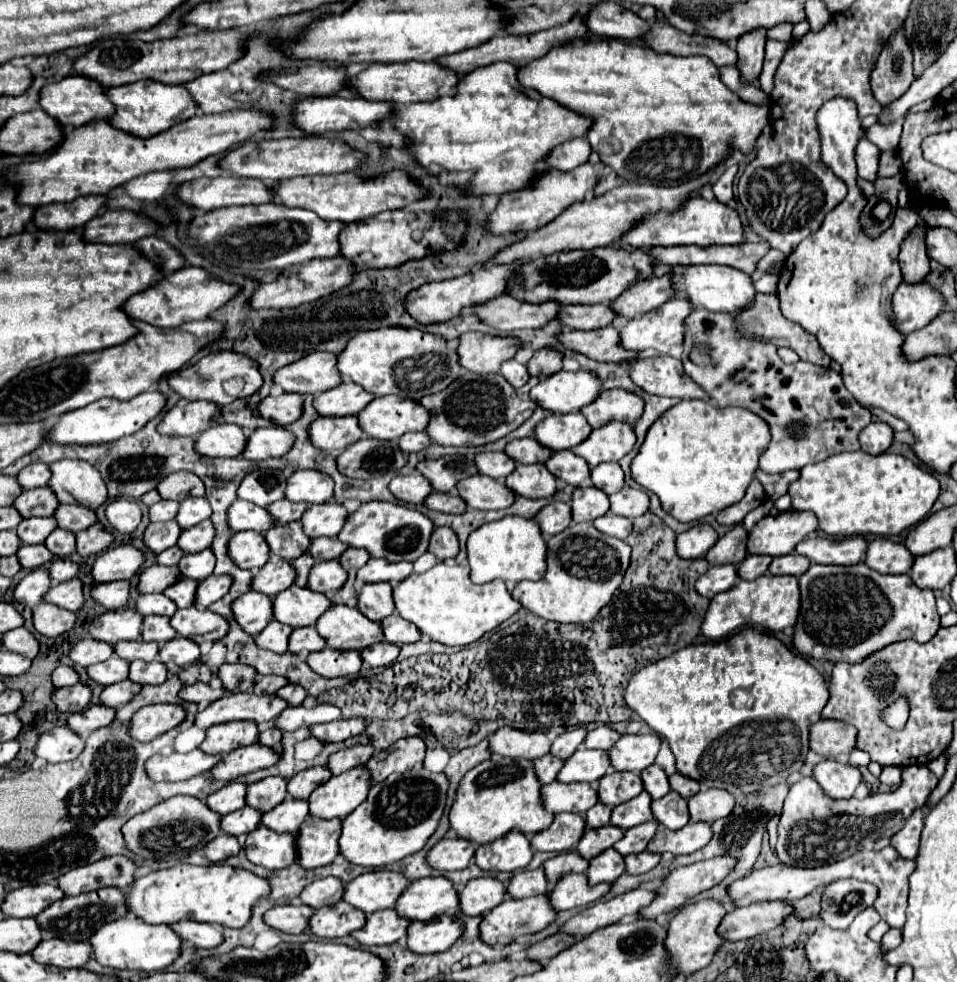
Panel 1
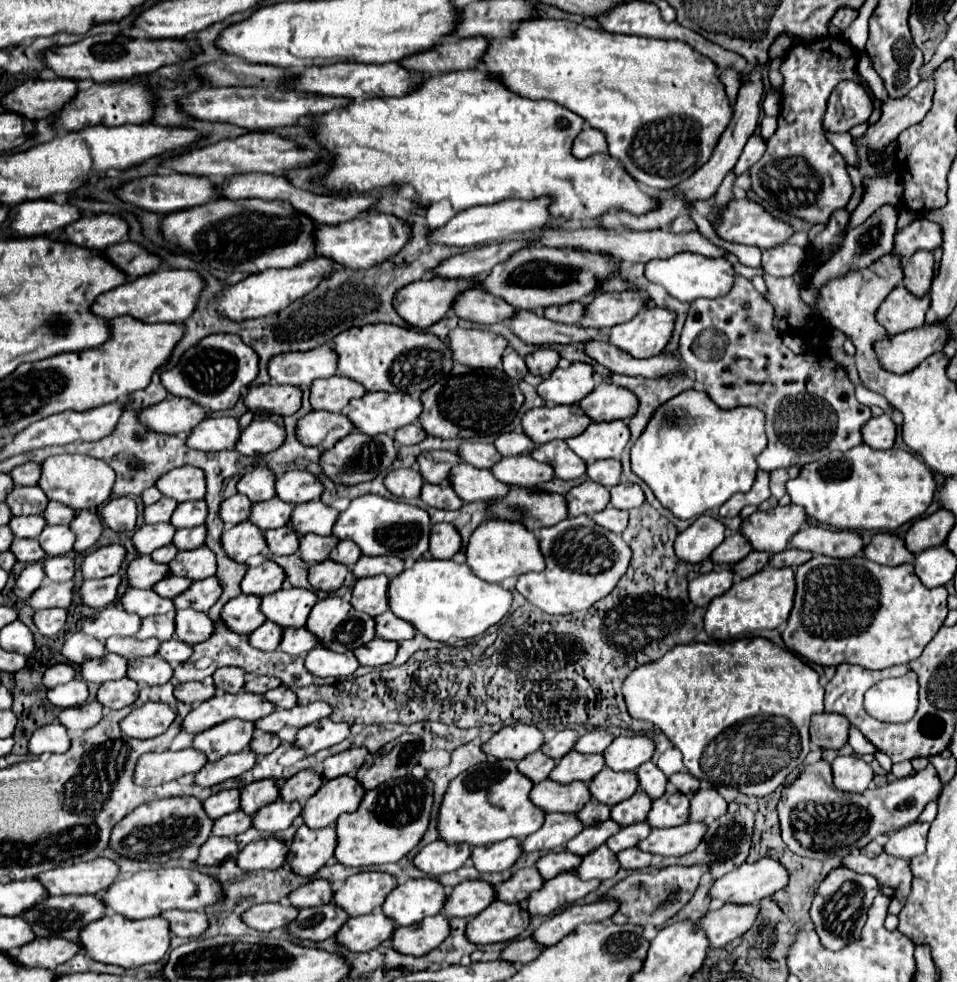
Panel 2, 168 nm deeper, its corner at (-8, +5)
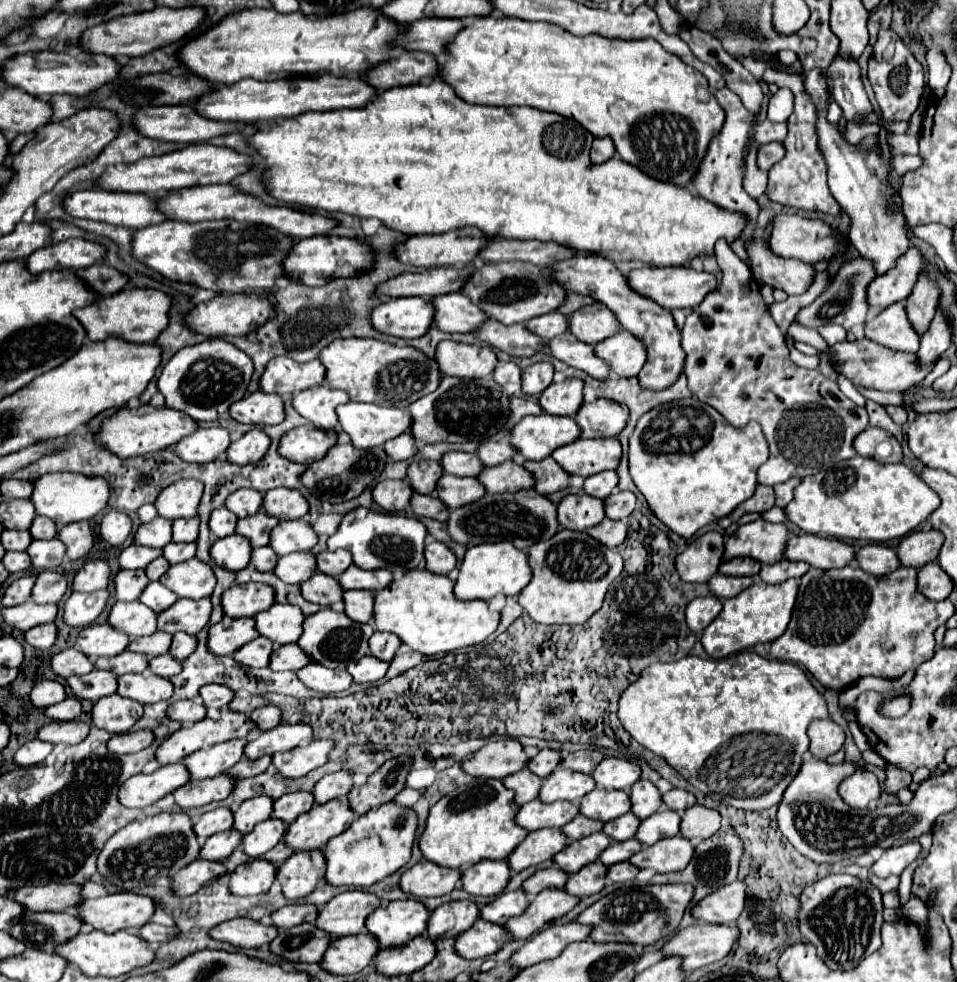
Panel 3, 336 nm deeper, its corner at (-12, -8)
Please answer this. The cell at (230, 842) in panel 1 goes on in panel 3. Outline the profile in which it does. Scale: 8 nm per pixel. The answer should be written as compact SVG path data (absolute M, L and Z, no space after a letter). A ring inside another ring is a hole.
M197 859L191 865L187 865L185 869L181 869L181 871L175 873L171 887L173 887L175 895L193 895L203 885L215 881L217 877L221 877L225 873L227 873L227 867L223 863Z

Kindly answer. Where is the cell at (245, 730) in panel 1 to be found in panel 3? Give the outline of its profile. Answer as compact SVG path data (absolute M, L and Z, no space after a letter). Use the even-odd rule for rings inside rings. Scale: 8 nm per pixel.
M233 739L233 741L217 743L209 749L191 753L181 763L189 769L191 779L217 777L217 775L229 771L243 757L245 745L247 745L247 739Z

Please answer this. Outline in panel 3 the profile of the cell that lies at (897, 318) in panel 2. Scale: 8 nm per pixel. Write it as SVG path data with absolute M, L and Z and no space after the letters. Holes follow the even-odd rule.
M901 301L889 305L875 319L867 321L865 337L893 351L909 351L909 353L917 353L921 339L915 327L909 323L905 303Z

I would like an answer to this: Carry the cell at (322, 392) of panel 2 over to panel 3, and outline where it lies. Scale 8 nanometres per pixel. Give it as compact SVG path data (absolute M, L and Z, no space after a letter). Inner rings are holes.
M329 385L311 387L293 397L293 407L301 413L307 421L321 429L337 427L337 405L347 403L349 395L345 391L331 389Z

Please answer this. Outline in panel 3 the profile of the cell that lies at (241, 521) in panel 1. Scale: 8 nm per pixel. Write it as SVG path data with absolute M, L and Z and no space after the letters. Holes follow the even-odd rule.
M221 507L221 509L215 509L211 513L211 519L209 519L209 529L211 529L211 535L221 539L221 537L227 537L227 535L233 535L235 529L237 529L237 521L239 517L229 511L227 507Z

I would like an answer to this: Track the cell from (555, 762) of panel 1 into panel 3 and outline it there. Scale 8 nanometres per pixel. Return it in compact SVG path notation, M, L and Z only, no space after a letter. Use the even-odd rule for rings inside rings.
M523 769L519 773L513 773L513 775L505 777L503 783L505 783L505 787L515 791L517 805L525 805L525 803L537 799L537 795L541 791L541 785L543 785L543 777L537 777L529 769Z

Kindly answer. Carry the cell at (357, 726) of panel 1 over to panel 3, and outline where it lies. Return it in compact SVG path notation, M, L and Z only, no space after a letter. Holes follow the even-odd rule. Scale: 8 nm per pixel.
M315 739L307 747L297 747L285 753L275 753L273 765L283 777L297 779L325 765L329 761L329 753L333 747L335 743L331 739Z

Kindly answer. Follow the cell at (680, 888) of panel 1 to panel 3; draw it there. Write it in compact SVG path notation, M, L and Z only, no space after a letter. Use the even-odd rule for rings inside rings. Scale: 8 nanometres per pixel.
M635 885L625 887L619 891L613 891L587 907L577 921L581 923L593 923L595 929L591 933L593 941L609 943L609 941L627 941L635 945L653 945L659 939L671 937L677 933L679 923L683 919L685 909L689 907L693 899L693 885Z

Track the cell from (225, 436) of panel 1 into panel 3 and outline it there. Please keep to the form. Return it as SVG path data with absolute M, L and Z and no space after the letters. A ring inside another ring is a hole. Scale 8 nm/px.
M223 427L197 429L175 445L175 453L187 463L209 463L219 459L231 445L229 431Z

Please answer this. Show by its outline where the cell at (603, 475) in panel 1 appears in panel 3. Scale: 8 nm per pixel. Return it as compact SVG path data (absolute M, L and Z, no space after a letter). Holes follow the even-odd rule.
M605 471L605 473L597 473L593 477L585 479L585 487L583 491L587 495L593 495L597 499L607 499L619 485L619 477L615 471Z

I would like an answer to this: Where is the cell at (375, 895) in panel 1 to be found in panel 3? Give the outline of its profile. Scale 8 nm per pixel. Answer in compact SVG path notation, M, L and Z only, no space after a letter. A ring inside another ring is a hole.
M345 891L335 895L319 913L317 927L331 935L357 935L365 929L367 917L381 905L381 899L369 891Z

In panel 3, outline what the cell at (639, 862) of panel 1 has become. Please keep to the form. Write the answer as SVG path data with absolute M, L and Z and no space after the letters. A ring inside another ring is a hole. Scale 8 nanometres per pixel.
M621 861L613 867L609 867L607 879L609 881L631 881L631 879L635 879L637 873L639 873L639 869L635 865L631 865L629 861Z

